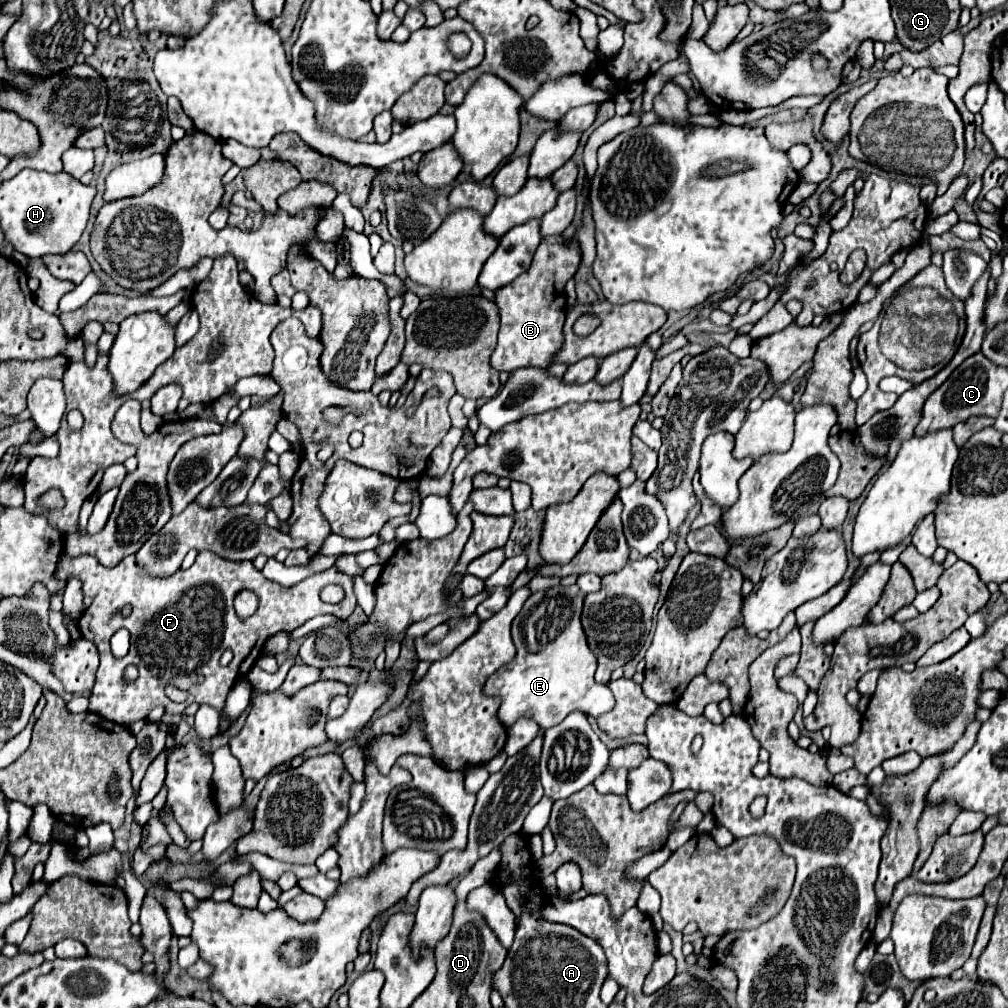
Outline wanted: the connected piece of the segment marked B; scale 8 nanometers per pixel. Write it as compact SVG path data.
M549 235L543 237L541 245L535 251L529 271L519 275L509 285L495 291L495 303L501 315L501 329L499 329L499 343L491 355L491 365L497 371L515 371L519 367L543 367L547 369L553 357L563 347L563 323L565 323L565 283L577 273L581 265L581 249L577 239L565 239L563 235Z

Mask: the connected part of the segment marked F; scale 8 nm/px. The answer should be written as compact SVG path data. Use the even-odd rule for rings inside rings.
M201 551L187 571L179 569L169 577L153 577L145 573L135 555L125 557L125 561L121 561L115 569L103 567L96 557L90 555L63 555L59 559L57 577L79 577L83 593L93 597L93 605L87 607L77 621L81 635L97 645L101 657L97 681L89 699L89 711L123 727L147 717L147 713L157 705L163 705L165 711L173 715L183 715L183 709L191 703L207 703L217 711L223 709L227 693L239 677L247 675L271 635L279 631L293 631L315 615L335 615L339 621L345 621L357 605L353 579L337 567L315 573L293 587L283 587L265 579L253 563L233 563L221 559L213 551ZM329 583L341 585L345 591L343 601L337 605L329 605L319 599L321 587ZM241 589L255 591L261 605L259 615L251 615L243 621L237 619L233 609L233 597ZM125 605L131 605L129 617L121 615ZM121 627L131 633L131 647L123 659L115 659L109 639ZM227 647L231 647L235 657L227 667L221 667L219 657ZM127 665L137 665L139 677L135 681L125 681ZM197 675L203 675L201 683L195 683ZM165 685L175 685L177 689L187 691L187 701L173 703L167 699Z

